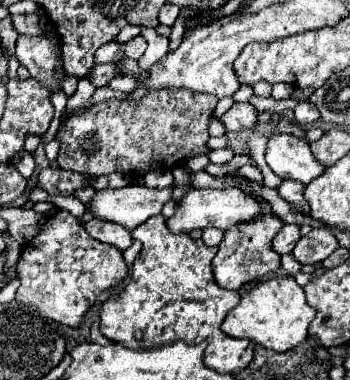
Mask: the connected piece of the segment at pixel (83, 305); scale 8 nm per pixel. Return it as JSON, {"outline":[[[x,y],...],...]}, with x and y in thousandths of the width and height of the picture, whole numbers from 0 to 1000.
{"outline":[[[160,555],[131,576],[120,613],[63,655],[51,692],[57,755],[46,766],[46,787],[120,818],[160,850],[217,866],[234,855],[280,776],[337,750],[360,724],[366,703],[331,650],[309,650],[263,629],[194,555]]]}

